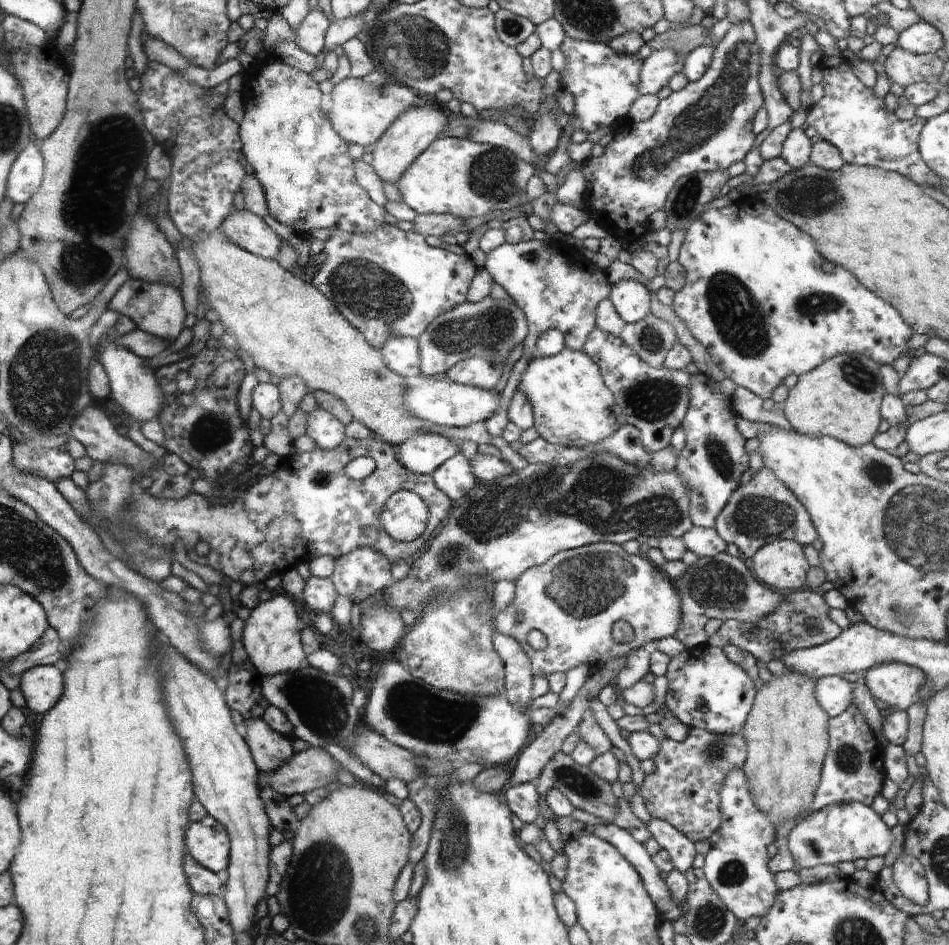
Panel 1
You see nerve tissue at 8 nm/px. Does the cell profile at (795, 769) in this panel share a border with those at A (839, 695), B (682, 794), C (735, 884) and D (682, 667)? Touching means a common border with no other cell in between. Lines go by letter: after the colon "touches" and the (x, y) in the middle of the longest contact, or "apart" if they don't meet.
A: touches (818, 701)
B: touches (746, 748)
C: touches (753, 800)
D: touches (749, 709)

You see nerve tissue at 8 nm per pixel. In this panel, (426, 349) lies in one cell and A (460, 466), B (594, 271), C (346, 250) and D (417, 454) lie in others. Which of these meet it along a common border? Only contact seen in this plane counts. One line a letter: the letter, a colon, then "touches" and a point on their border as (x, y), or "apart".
A: apart
B: touches (524, 316)
C: touches (439, 315)
D: apart

